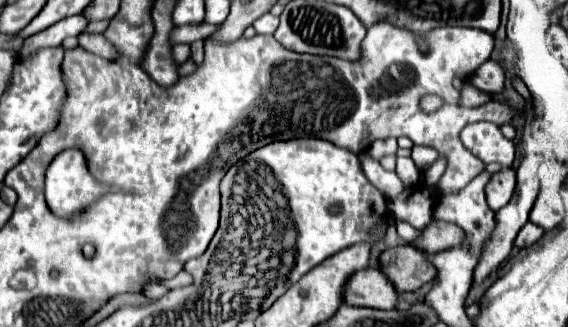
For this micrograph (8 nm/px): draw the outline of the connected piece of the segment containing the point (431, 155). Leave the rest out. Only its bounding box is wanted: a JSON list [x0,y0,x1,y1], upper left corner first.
[411,146,437,170]

